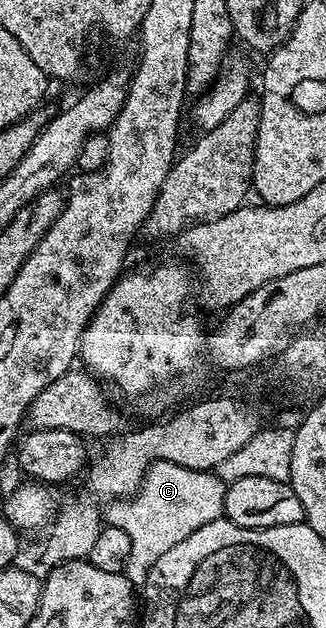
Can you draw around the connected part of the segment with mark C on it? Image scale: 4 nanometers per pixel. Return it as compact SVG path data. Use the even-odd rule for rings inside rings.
M160 459L151 463L132 495L107 504L109 506L103 510L105 522L124 530L131 538L131 556L123 574L135 588L140 589L146 583L152 565L173 545L184 541L200 526L223 518L227 486L215 472L184 469L174 462Z

